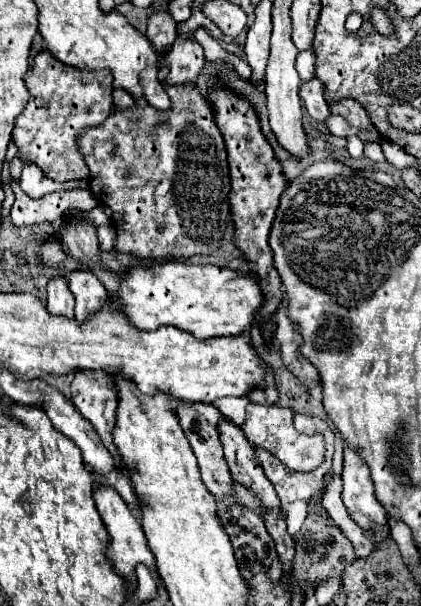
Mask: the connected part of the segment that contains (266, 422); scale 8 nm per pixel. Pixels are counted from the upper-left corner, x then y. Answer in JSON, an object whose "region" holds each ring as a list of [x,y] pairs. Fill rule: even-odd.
{"region":[[[247,405],[247,423],[243,427],[245,437],[253,447],[261,447],[275,455],[283,465],[295,471],[311,471],[323,461],[323,437],[313,435],[307,437],[293,427],[293,413],[289,409],[281,409],[275,405]]]}

